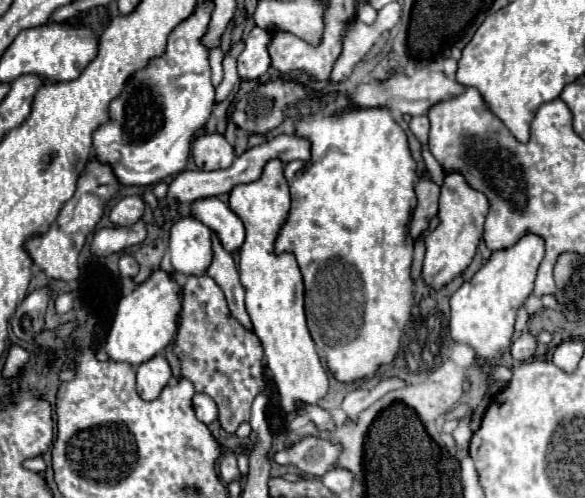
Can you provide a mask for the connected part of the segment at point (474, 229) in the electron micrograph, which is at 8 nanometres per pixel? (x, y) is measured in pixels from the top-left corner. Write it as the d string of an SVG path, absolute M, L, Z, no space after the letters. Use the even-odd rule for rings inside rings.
M452 171L444 175L444 183L440 189L440 207L438 207L440 223L426 237L426 257L424 257L422 277L430 287L434 289L444 287L448 281L458 277L470 265L484 233L482 227L488 215L488 207L490 207L488 197L482 191L470 187L462 173Z

